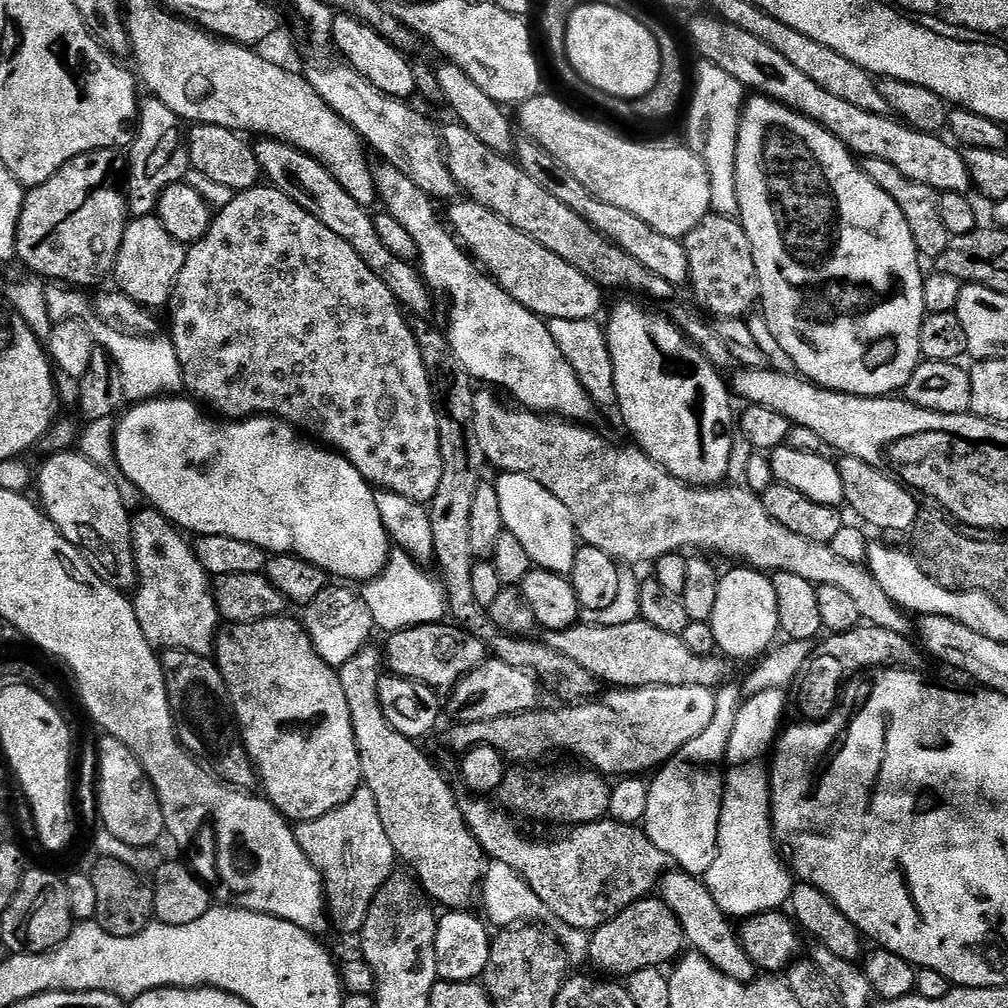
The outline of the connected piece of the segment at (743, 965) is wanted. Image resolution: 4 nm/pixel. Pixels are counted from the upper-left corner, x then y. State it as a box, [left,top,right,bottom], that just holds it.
[658,870,757,983]

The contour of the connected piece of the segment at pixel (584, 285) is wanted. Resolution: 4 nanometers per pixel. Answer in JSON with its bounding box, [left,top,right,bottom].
[446,198,602,321]

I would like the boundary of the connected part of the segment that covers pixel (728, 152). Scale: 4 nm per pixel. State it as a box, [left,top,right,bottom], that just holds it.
[686,62,744,178]

